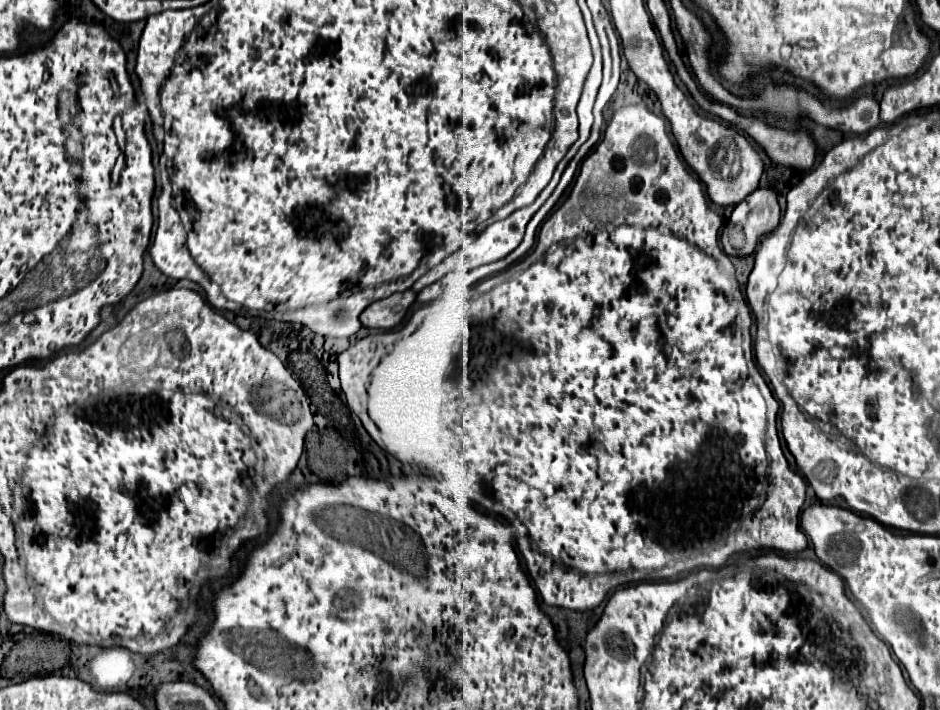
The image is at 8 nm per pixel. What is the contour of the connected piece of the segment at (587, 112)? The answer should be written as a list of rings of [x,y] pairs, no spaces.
[[[586,21],[586,29],[588,29],[588,37],[592,43],[592,53],[594,53],[594,65],[588,73],[580,103],[578,103],[578,119],[580,119],[580,139],[586,139],[590,135],[594,117],[592,117],[592,107],[596,101],[596,93],[602,81],[602,55],[600,55],[600,41],[596,35],[596,29],[592,25],[592,21]]]

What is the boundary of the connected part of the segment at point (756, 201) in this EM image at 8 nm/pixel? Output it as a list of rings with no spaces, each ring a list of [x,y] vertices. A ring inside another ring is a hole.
[[[772,187],[756,189],[740,201],[722,231],[722,247],[728,255],[750,255],[762,235],[780,221],[780,205]]]

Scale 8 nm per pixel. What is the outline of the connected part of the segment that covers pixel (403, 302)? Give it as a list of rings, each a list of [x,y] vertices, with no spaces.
[[[406,289],[402,293],[394,293],[382,301],[374,301],[374,305],[368,305],[362,315],[360,323],[370,329],[392,329],[402,321],[408,307],[414,303],[416,293],[412,289]]]

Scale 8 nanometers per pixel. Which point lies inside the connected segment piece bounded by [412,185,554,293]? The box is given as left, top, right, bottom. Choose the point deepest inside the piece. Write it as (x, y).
(497, 240)

